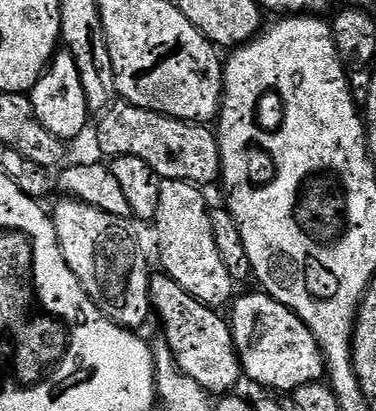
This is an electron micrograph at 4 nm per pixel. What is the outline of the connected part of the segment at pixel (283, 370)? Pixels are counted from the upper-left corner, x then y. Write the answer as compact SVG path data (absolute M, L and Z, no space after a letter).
M239 294L229 308L230 332L242 361L243 376L262 387L286 393L319 382L326 375L326 360L322 358L316 337L312 337L304 321L300 321L300 317L292 313L292 309L280 305L268 294L257 294Z

